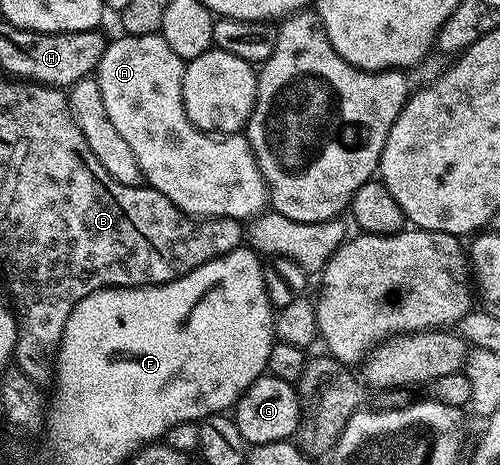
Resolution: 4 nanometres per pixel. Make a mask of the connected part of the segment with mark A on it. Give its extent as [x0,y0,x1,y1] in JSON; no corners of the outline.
[96,33,268,221]

